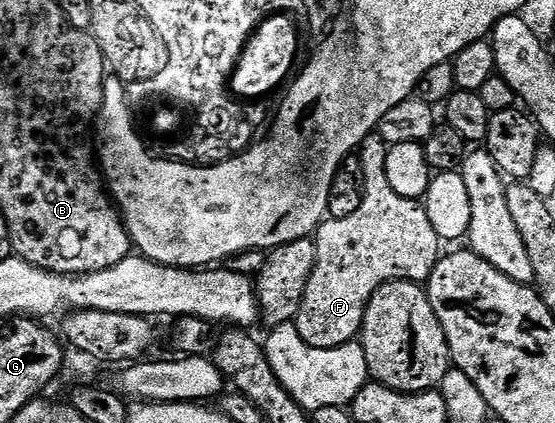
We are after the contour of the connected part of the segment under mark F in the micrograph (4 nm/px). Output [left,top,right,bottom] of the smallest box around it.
[294,173,442,348]

